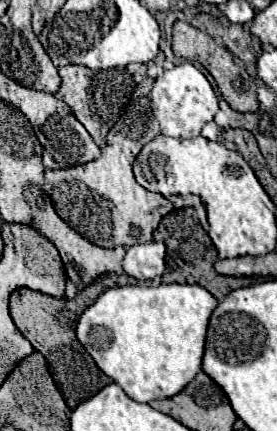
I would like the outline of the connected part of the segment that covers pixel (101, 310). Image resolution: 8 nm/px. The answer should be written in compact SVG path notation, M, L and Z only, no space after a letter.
M199 284L115 286L105 290L77 322L77 340L95 364L135 402L179 394L201 370L207 324L217 300Z

